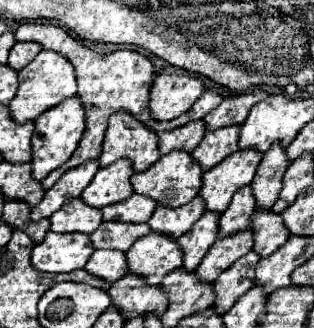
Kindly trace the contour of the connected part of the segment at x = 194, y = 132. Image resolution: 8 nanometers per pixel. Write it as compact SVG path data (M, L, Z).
M192 121L184 127L178 127L174 131L164 131L158 133L158 145L160 145L160 155L168 155L174 149L184 149L192 153L192 149L202 141L206 133L204 121Z

